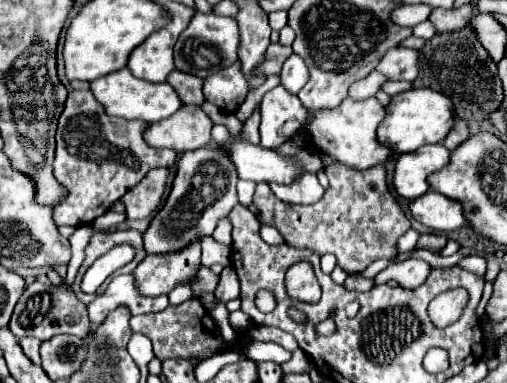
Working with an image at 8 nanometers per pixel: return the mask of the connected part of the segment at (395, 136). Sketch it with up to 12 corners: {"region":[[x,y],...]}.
{"region":[[429,88],[391,96],[377,140],[393,152],[439,144],[451,102]]}

